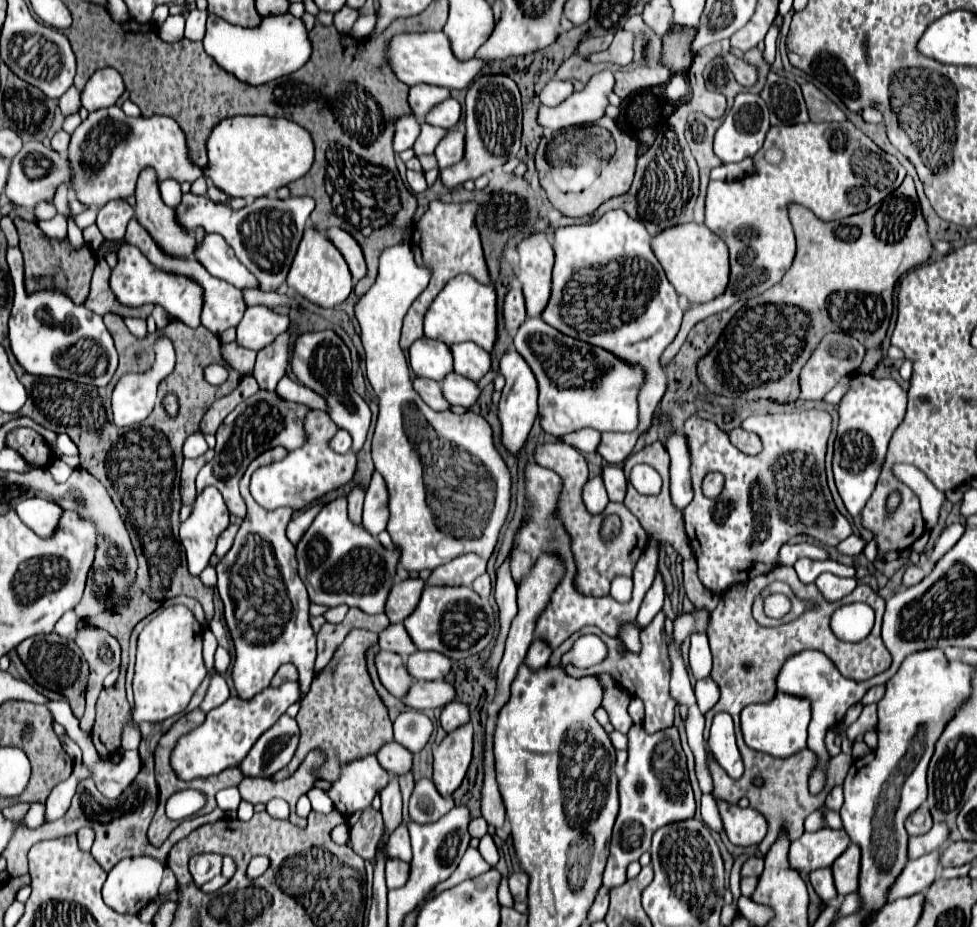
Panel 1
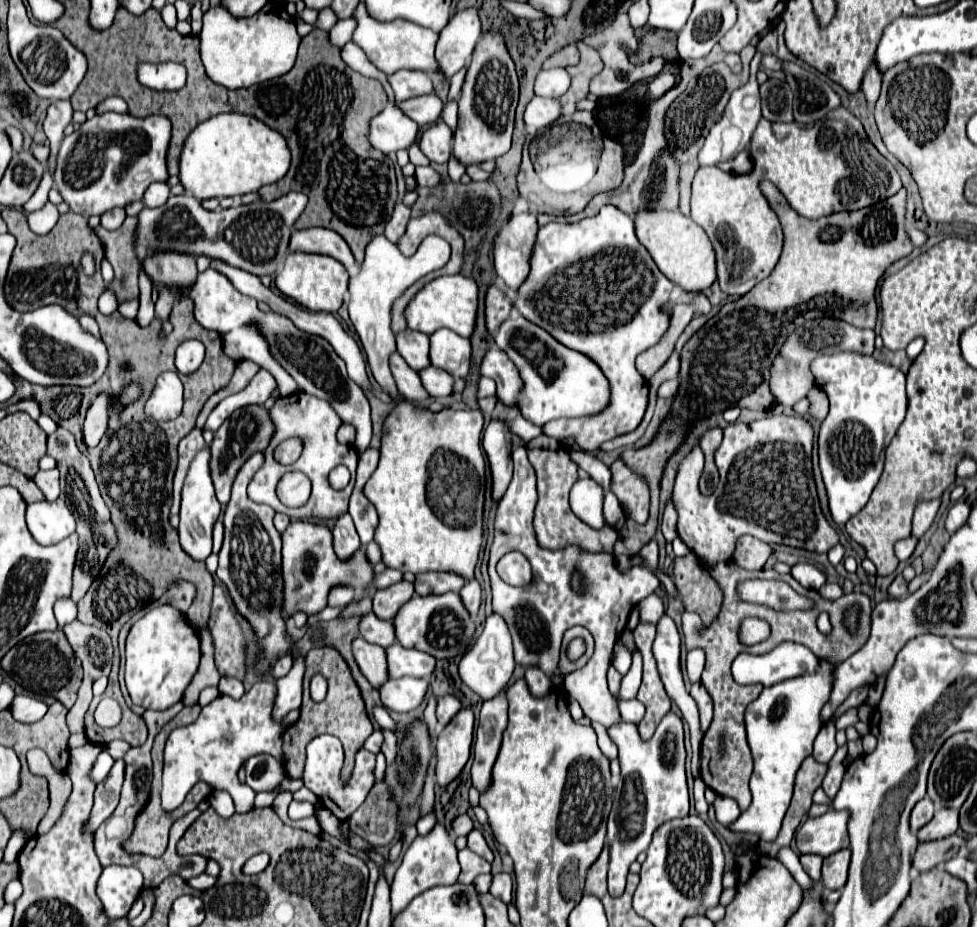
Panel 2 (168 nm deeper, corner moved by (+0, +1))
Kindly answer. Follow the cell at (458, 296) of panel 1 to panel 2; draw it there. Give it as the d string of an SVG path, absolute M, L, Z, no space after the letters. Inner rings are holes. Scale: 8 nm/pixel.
M463 274L441 276L429 282L413 298L409 308L405 310L405 318L411 330L423 332L423 334L431 334L439 328L449 328L463 338L471 338L475 330L475 320L477 320L477 306L479 306L479 286L473 278L467 278Z

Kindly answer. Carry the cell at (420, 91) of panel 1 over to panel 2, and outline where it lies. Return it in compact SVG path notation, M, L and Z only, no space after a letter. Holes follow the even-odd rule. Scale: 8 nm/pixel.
M399 70L391 76L387 76L393 96L403 102L415 96L425 96L425 94L433 94L433 82L425 72L415 72L415 70Z

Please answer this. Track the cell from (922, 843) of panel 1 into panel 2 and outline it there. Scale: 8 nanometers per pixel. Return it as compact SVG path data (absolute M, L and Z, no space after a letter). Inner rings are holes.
M943 808L939 812L935 812L933 820L929 824L925 824L919 832L917 832L917 840L919 842L927 842L927 840L941 840L947 838L951 834L955 834L959 828L957 824L957 812Z

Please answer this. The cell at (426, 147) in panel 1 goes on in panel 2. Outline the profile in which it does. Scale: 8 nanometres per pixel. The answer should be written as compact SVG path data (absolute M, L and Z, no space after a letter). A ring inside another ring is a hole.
M417 142L409 146L409 158L411 158L411 162L413 162L415 166L427 166L427 164L429 164L427 156L423 156L423 152L421 152L421 148L419 148Z

